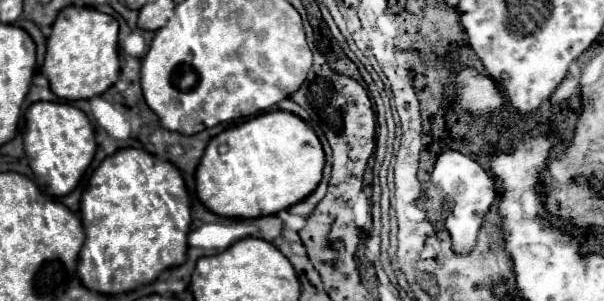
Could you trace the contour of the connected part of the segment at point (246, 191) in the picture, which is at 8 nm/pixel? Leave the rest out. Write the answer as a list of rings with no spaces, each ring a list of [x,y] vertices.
[[[260,113],[216,135],[196,169],[196,193],[204,207],[228,219],[276,215],[306,199],[320,183],[324,151],[316,133],[294,113]]]

